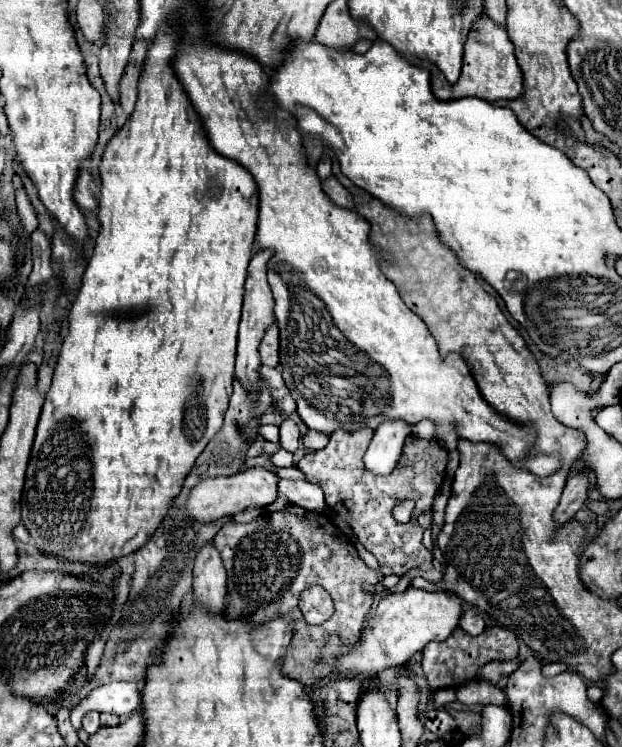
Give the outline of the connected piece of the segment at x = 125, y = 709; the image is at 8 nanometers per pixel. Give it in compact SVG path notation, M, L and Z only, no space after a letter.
M107 683L91 691L87 699L83 699L73 711L71 711L71 725L75 731L81 729L81 717L87 711L99 711L99 713L115 713L119 717L131 715L141 707L141 691L135 683Z

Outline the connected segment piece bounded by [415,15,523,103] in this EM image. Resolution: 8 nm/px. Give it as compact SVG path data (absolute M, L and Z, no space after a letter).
M483 15L471 29L469 39L465 43L465 57L463 57L463 71L461 77L455 85L449 85L441 71L431 65L415 59L415 63L425 65L431 71L431 87L437 99L441 101L451 101L451 99L463 99L463 97L479 97L489 103L499 101L499 99L519 99L523 93L523 75L517 65L515 53L513 53L513 43L507 37L507 31L493 23L487 15Z

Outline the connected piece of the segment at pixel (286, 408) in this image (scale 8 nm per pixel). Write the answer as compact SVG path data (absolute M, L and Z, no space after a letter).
M289 395L277 397L277 399L275 399L275 407L277 407L277 411L283 413L283 415L291 415L291 413L295 413L295 401L293 401Z

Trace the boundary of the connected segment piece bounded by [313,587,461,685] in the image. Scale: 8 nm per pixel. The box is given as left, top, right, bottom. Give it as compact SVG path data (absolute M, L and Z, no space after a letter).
M407 587L407 591L403 593L389 593L379 601L375 617L371 619L373 625L365 627L353 645L339 639L339 635L327 637L317 663L329 667L331 671L327 677L315 679L313 685L329 683L331 679L341 677L361 677L361 675L375 677L387 669L401 667L415 653L423 651L427 643L447 639L457 627L459 617L461 617L461 599L453 593L447 591L429 593L415 587Z

